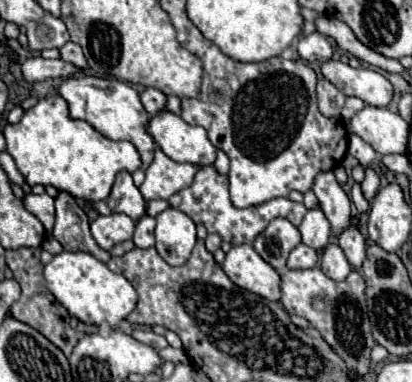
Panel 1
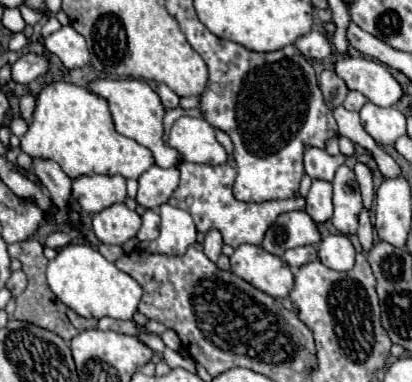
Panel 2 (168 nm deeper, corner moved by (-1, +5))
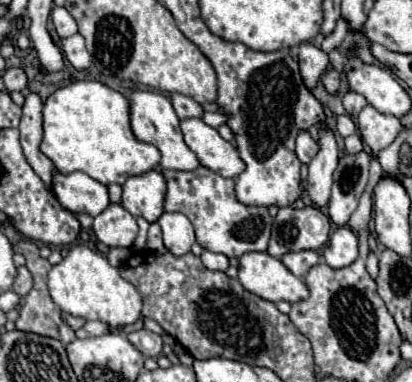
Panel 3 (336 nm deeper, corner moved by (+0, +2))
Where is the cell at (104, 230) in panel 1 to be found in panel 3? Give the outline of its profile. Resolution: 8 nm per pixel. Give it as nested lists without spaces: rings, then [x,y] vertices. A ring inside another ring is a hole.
[[[108,205],[94,217],[94,235],[108,247],[132,247],[138,235],[136,219],[122,205]]]

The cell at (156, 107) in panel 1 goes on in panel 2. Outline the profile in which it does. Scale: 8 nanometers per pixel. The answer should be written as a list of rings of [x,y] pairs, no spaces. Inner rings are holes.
[[[159,84],[159,86],[157,86],[157,94],[159,94],[161,104],[163,104],[165,108],[177,108],[177,106],[179,106],[179,96],[177,96],[169,86]]]

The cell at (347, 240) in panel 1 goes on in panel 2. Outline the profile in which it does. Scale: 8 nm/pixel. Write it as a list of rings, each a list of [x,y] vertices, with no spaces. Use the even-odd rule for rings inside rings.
[[[345,164],[337,168],[337,174],[333,180],[333,206],[335,206],[335,212],[331,218],[333,226],[345,236],[355,234],[357,216],[363,208],[363,202],[361,202],[355,174]]]

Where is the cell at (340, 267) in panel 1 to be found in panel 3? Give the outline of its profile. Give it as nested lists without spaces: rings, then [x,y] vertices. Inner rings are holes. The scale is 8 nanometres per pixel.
[[[338,227],[324,247],[324,259],[330,267],[348,267],[358,257],[358,239],[350,227]]]

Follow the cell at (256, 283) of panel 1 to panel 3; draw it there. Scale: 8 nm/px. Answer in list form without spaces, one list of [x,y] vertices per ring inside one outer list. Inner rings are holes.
[[[246,253],[238,265],[240,283],[254,295],[278,303],[296,303],[310,295],[304,279],[292,275],[284,263],[268,253]]]

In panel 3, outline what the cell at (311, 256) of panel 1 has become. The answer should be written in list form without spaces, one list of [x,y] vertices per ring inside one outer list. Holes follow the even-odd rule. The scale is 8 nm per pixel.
[[[316,251],[286,253],[286,255],[282,257],[282,263],[284,263],[296,277],[304,277],[318,261],[320,261],[320,255],[318,255]]]

